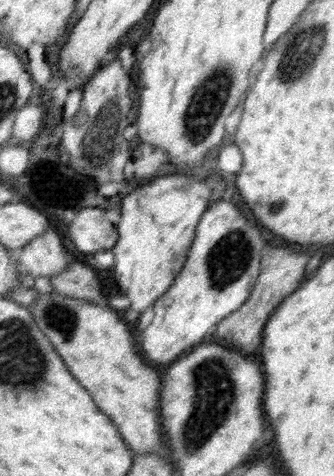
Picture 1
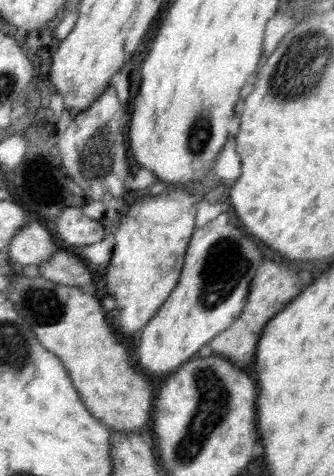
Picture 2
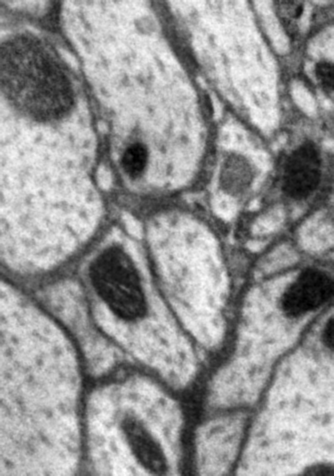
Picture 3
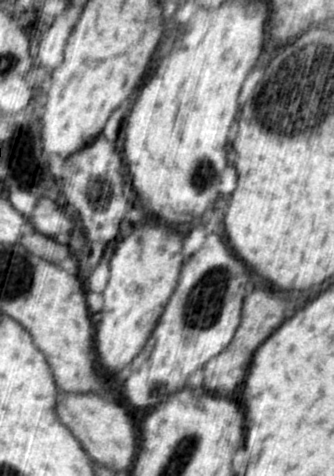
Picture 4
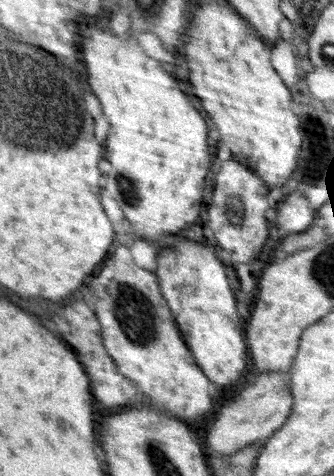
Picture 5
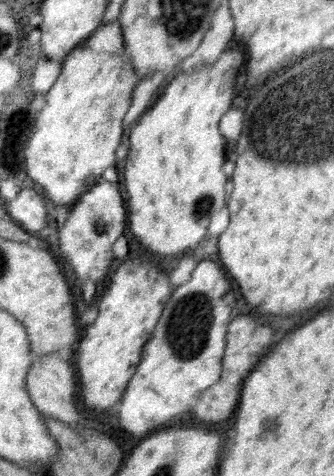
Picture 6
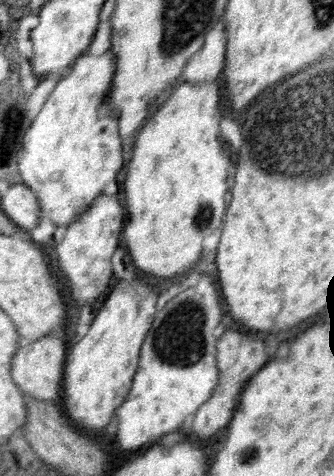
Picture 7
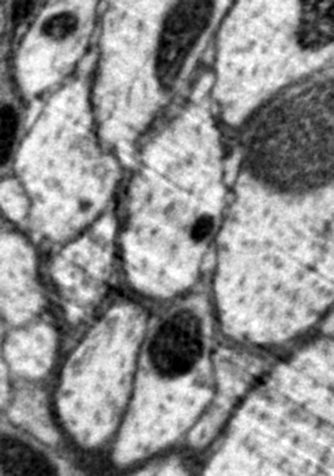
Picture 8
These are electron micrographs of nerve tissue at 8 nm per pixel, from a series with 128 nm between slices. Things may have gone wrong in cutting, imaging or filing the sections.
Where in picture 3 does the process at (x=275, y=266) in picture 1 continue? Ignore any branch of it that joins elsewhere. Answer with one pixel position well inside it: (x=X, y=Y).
(x=101, y=359)

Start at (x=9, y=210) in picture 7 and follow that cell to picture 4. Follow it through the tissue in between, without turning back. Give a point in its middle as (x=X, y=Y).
(x=48, y=220)

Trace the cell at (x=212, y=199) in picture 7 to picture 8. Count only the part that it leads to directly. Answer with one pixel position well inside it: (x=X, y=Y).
(x=176, y=200)

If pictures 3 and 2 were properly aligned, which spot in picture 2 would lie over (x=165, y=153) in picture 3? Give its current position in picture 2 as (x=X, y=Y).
(x=168, y=153)

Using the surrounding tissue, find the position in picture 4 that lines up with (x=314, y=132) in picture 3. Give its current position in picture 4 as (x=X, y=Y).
(x=19, y=132)

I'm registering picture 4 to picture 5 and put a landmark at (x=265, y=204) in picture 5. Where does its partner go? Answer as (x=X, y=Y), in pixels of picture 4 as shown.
(x=68, y=204)

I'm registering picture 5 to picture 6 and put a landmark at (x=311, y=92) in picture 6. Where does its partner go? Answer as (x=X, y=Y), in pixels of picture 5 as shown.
(x=22, y=92)

